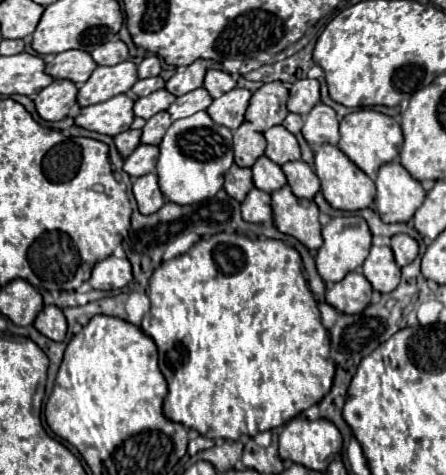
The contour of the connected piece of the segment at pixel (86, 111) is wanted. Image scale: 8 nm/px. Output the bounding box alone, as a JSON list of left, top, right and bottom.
[75,94,133,136]

